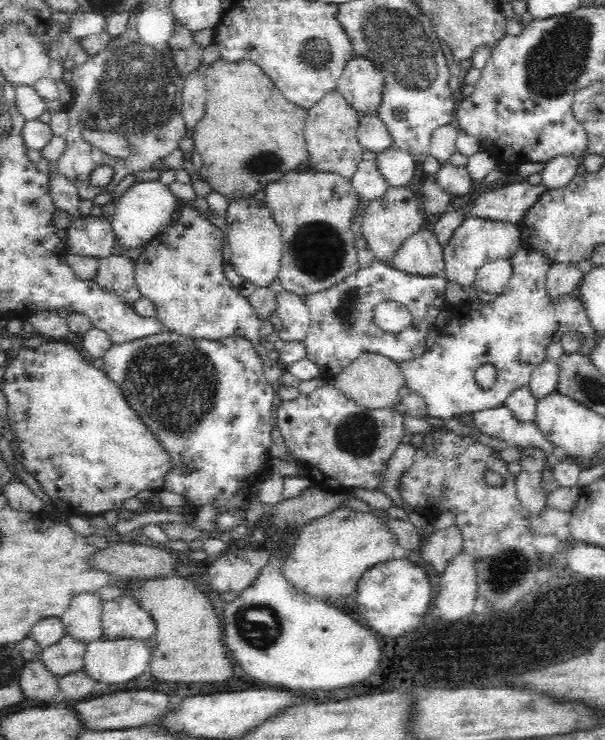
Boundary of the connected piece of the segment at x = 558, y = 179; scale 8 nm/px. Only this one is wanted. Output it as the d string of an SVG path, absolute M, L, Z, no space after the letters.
M560 153L543 163L542 183L547 190L563 187L574 175L582 158L572 153Z

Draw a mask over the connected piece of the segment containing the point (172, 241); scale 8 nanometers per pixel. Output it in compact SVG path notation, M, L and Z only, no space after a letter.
M184 205L174 224L167 226L155 239L144 244L135 260L136 283L141 295L152 299L156 315L164 321L166 330L206 340L234 336L249 340L257 350L263 366L263 377L277 385L285 368L270 358L259 335L260 318L249 303L225 276L224 232L212 224L202 210Z

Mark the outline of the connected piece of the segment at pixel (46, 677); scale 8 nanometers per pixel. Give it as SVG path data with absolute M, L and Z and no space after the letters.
M40 658L26 663L20 674L20 687L26 698L44 700L49 704L57 695L62 695L58 676L48 670Z

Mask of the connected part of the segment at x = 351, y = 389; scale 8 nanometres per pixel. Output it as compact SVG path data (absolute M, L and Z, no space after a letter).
M365 352L347 364L328 382L361 407L367 409L400 408L400 387L405 385L405 376L395 360L380 353Z

